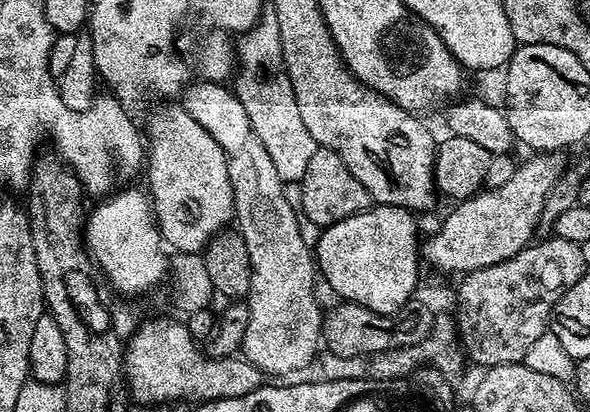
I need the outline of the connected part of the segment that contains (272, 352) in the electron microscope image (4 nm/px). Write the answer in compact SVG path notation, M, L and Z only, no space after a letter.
M205 79L197 82L183 90L182 104L218 139L218 147L226 155L230 187L234 187L235 220L250 255L252 274L246 298L248 322L243 360L254 363L264 375L296 373L311 361L313 364L322 349L322 308L316 302L318 266L313 250L309 242L308 245L304 242L297 206L293 198L291 201L284 194L286 184L278 177L277 168L255 134L242 103L227 84Z

